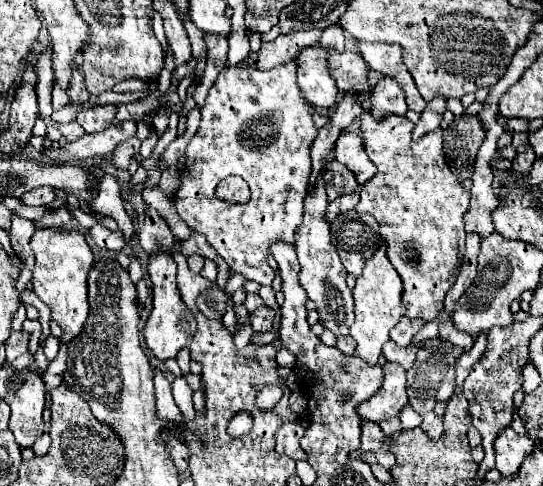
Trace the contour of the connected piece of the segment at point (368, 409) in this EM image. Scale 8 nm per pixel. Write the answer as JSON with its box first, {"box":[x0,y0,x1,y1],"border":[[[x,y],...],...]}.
{"box":[358,363,408,423],"border":[[[396,363],[384,365],[384,383],[380,391],[358,407],[358,415],[372,423],[382,423],[386,419],[398,417],[402,407],[408,403],[406,395],[406,369]]]}

